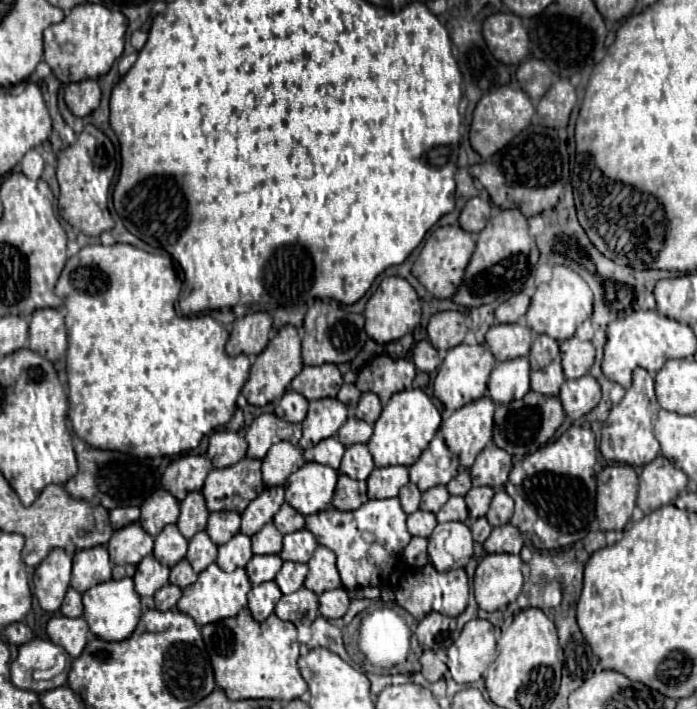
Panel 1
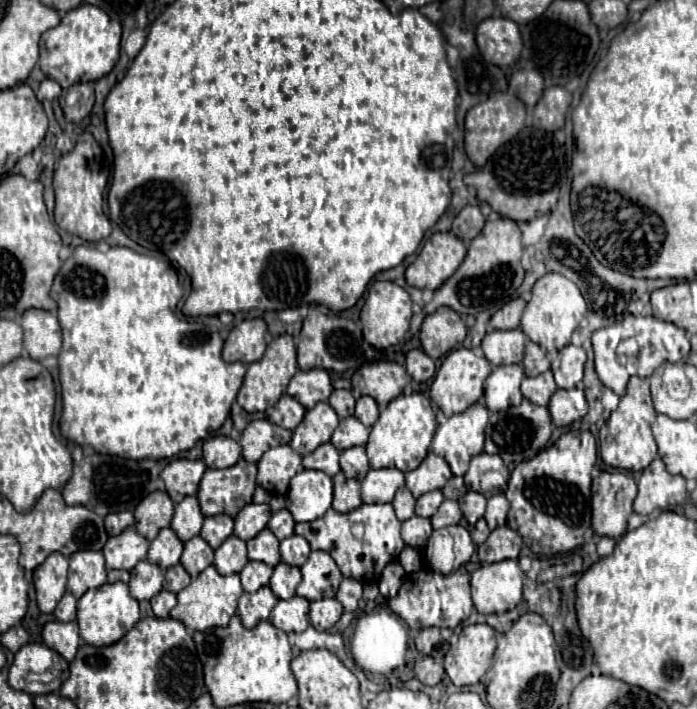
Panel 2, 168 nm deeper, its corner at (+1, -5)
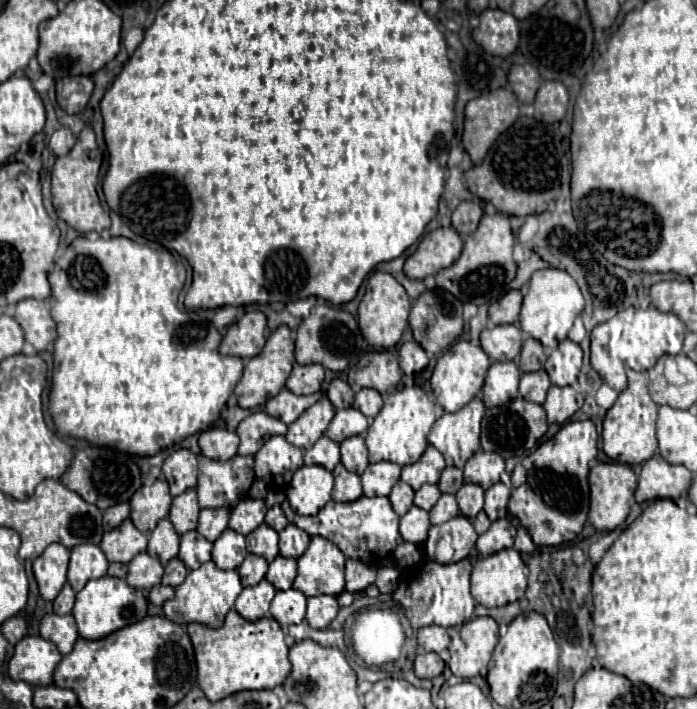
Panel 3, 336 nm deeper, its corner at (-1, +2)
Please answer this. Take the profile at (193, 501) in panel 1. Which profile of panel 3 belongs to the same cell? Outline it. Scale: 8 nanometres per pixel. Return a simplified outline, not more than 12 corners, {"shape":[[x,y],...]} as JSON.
{"shape":[[193,488],[173,498],[169,520],[179,534],[197,528]]}

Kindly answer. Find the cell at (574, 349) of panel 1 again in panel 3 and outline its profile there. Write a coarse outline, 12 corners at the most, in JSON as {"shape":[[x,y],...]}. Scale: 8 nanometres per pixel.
{"shape":[[563,340],[547,358],[555,386],[571,386],[581,370],[583,350]]}

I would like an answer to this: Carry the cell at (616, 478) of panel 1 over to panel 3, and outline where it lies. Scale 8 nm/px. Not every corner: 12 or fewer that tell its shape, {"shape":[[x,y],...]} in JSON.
{"shape":[[625,464],[589,474],[589,520],[601,532],[629,516],[637,476]]}

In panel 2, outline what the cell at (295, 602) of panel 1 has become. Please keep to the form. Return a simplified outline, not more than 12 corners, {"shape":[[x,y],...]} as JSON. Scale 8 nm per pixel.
{"shape":[[299,595],[273,607],[269,621],[285,633],[309,627],[309,601]]}

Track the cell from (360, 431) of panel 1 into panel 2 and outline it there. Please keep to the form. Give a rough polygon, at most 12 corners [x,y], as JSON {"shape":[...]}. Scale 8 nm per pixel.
{"shape":[[353,415],[331,435],[337,451],[365,445],[369,429]]}

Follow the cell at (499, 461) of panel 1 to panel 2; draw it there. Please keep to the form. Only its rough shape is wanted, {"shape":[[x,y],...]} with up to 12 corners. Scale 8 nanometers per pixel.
{"shape":[[475,455],[471,459],[465,485],[479,491],[483,473],[491,469],[509,475],[499,455]]}

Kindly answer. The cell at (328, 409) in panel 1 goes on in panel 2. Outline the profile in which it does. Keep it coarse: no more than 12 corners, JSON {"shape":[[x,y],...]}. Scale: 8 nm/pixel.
{"shape":[[317,403],[295,427],[289,447],[299,455],[327,443],[339,425],[329,403]]}

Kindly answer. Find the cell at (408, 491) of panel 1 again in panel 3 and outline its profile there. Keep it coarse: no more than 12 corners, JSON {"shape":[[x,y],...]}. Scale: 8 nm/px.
{"shape":[[397,482],[389,494],[393,510],[403,516],[413,506],[413,488]]}

